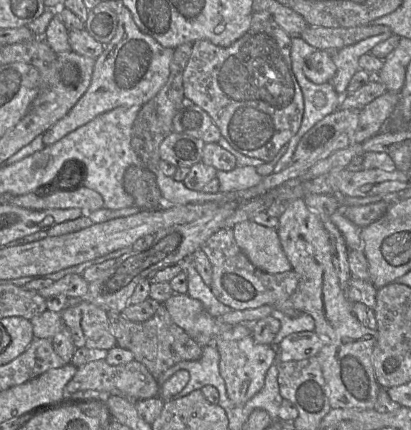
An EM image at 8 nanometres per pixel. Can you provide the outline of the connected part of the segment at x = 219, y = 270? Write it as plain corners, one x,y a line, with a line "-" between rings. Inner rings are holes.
222,228
214,233
200,246
200,250
206,254
212,265
212,293
232,310
268,305
292,318
303,313
295,309
291,302
291,296
298,286
296,272
291,269
283,273
268,274
255,267
237,245
232,228

